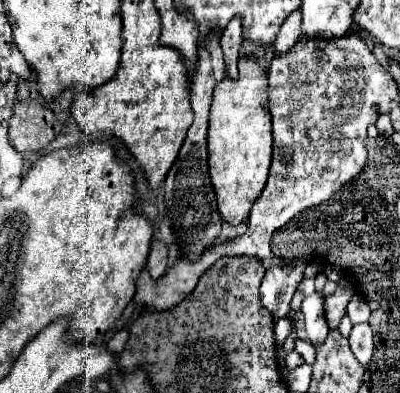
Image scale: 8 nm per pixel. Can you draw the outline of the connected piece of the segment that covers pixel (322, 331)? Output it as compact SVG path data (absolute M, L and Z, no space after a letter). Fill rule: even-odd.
M311 294L309 298L303 300L301 310L303 310L303 316L305 316L307 338L317 348L325 340L325 336L329 334L329 326L325 324L325 314L323 314L323 296Z

